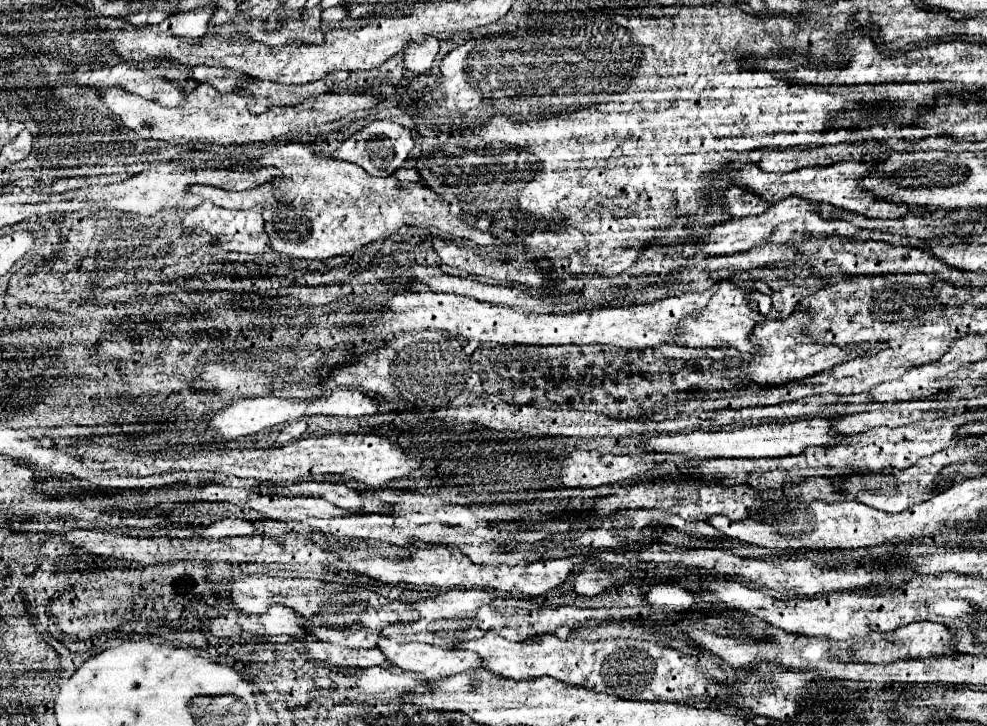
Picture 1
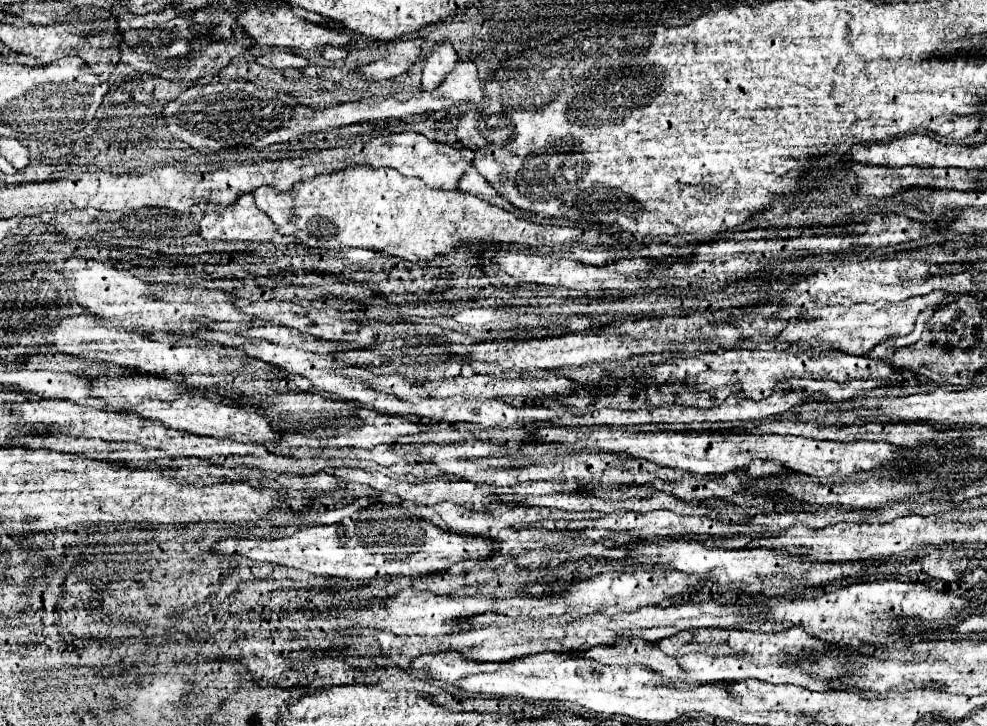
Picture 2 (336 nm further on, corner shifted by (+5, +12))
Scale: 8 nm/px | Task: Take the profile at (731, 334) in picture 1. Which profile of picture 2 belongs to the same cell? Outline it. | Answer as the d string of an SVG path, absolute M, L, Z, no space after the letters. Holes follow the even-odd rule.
M933 291L923 297L911 297L899 303L889 303L889 301L877 301L877 303L855 303L851 307L845 305L823 305L823 307L813 307L805 311L797 321L791 321L777 337L775 341L785 343L785 345L805 345L817 341L819 345L833 347L837 351L849 353L849 355L865 355L869 353L877 343L887 339L889 335L907 335L913 331L917 315L931 305L943 305L955 301L953 295L945 291Z

